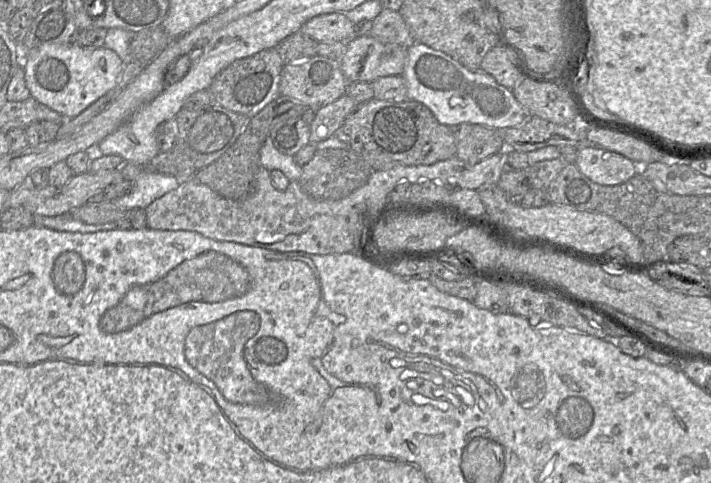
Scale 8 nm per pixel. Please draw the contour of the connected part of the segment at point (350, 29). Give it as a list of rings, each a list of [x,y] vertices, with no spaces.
[[[335,12],[313,17],[303,24],[300,31],[318,43],[347,42],[355,36],[355,24],[344,12]]]

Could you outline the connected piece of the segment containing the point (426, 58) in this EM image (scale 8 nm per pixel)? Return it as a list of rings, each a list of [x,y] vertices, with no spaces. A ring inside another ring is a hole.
[[[420,42],[408,46],[402,76],[408,100],[424,104],[441,124],[451,128],[470,123],[507,129],[522,125],[530,117],[512,89],[500,85],[493,76],[481,69],[469,69],[446,53]]]

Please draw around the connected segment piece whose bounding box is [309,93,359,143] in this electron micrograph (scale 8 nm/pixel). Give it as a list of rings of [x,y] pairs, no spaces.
[[[346,93],[332,103],[318,107],[310,127],[310,142],[318,143],[341,128],[345,119],[358,107]]]

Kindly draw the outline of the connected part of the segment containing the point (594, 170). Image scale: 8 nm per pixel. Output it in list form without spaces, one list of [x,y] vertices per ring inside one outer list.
[[[589,145],[577,148],[576,166],[583,175],[597,184],[622,184],[638,173],[638,164],[622,154]]]

